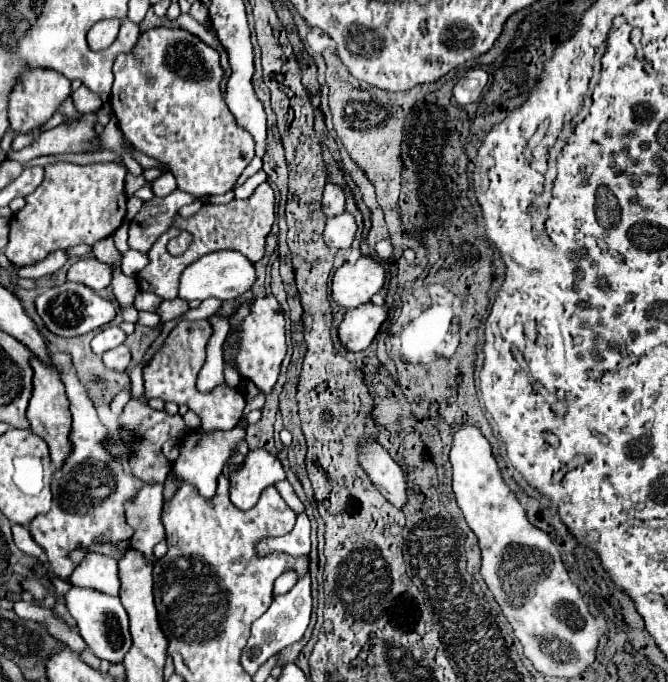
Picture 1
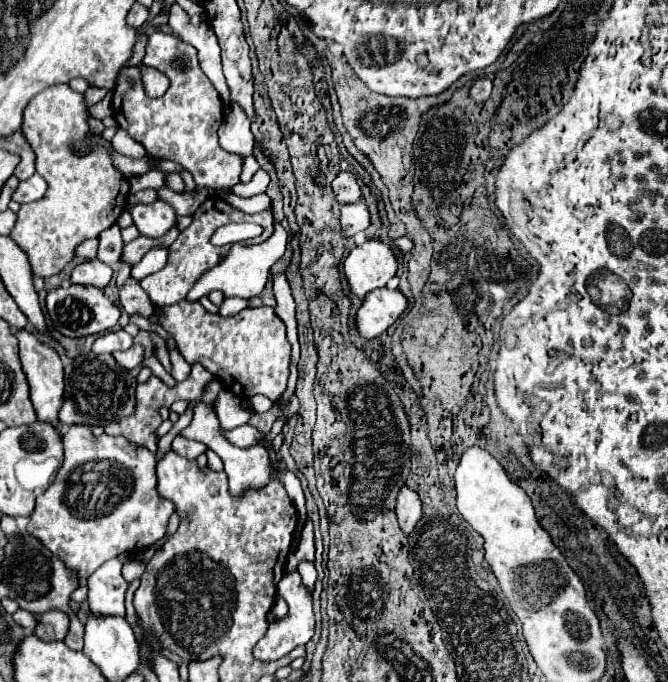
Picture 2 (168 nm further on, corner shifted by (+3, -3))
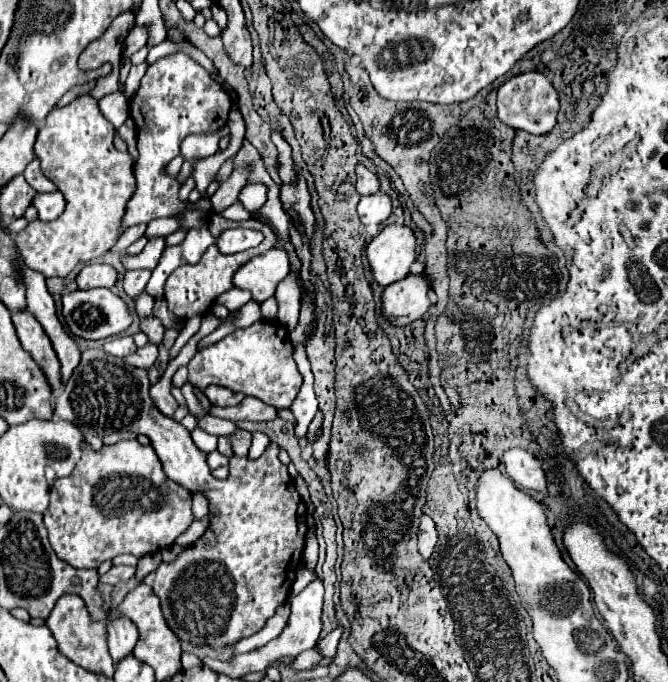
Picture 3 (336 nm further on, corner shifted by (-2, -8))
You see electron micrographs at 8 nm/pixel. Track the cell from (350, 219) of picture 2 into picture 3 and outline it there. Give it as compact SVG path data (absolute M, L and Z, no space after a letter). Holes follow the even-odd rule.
M376 192L374 196L362 196L358 202L358 216L364 226L382 224L392 214L390 196Z

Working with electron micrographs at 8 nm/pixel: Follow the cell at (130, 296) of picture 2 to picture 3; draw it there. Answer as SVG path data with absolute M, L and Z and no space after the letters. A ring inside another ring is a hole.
M146 316L146 318L140 318L140 330L148 336L150 342L154 344L160 344L162 342L162 336L164 336L164 326L158 318L154 316Z

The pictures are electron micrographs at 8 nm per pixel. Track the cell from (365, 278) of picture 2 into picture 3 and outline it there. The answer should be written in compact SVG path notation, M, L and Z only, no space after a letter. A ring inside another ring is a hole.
M390 224L366 246L366 258L372 278L386 288L396 280L408 276L416 260L416 238L408 226Z

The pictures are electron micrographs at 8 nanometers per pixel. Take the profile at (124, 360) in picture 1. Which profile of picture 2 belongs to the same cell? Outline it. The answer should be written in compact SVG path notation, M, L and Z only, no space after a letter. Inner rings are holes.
M133 345L131 349L127 351L119 351L119 353L113 353L113 357L117 359L117 363L125 369L133 369L137 365L141 365L143 361L143 345Z

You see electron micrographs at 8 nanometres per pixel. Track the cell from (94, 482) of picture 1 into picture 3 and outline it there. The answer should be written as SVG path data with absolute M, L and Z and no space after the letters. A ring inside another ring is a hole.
M86 440L80 444L82 456L74 472L56 480L50 490L50 506L44 512L44 524L48 528L50 544L58 558L74 568L98 568L102 562L120 554L132 554L136 558L152 552L160 552L176 540L192 524L192 496L178 484L172 484L164 476L162 464L152 446L142 446L138 440L124 440L112 446L94 450Z

